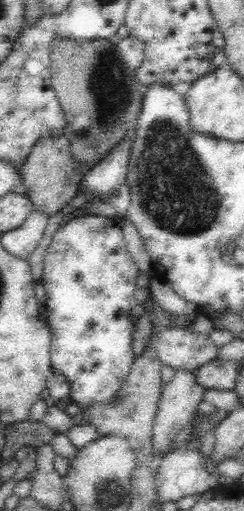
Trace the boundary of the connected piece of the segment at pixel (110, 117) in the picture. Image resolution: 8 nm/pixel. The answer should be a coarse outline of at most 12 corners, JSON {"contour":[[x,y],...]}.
{"contour":[[55,37],[72,158],[99,164],[138,124],[136,69],[109,39]]}

